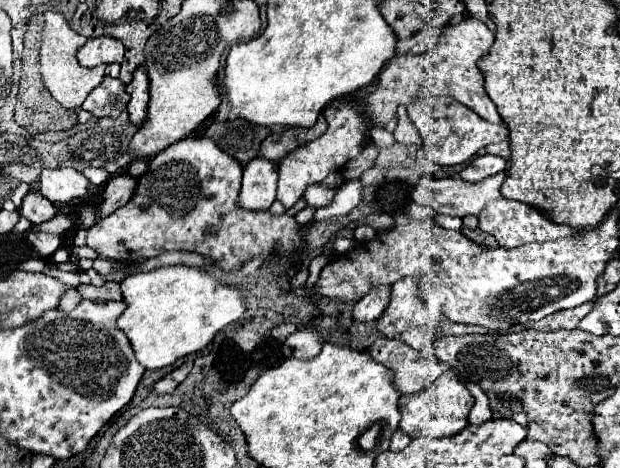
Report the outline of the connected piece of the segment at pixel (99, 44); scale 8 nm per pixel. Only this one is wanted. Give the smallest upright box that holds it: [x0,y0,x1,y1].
[78,36,124,68]

